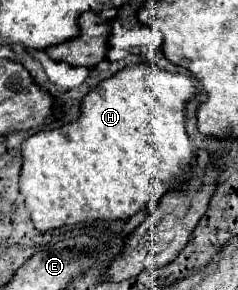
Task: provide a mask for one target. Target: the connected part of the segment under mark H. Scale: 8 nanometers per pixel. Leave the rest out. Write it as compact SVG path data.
M128 64L102 80L80 102L80 116L54 130L42 130L22 142L20 194L34 226L44 232L62 224L120 220L140 208L156 204L180 178L194 158L184 130L184 106L196 94L192 78L180 72L158 70L150 64Z

